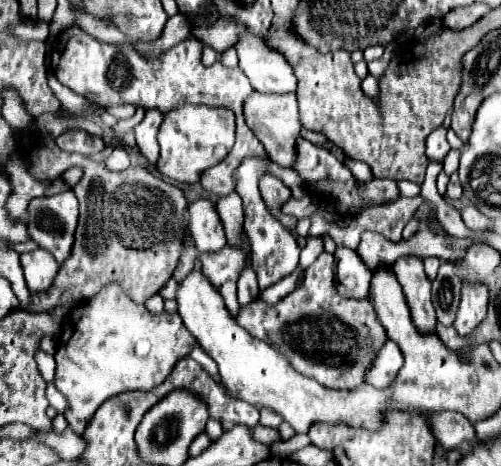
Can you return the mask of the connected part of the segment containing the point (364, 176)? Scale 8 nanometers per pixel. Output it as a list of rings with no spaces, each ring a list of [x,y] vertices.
[[[346,160],[344,164],[346,164],[346,168],[352,172],[352,176],[354,176],[354,180],[356,180],[358,184],[366,184],[366,182],[370,182],[370,180],[374,178],[374,176],[372,176],[372,170],[370,170],[368,164],[364,164],[364,162]]]

